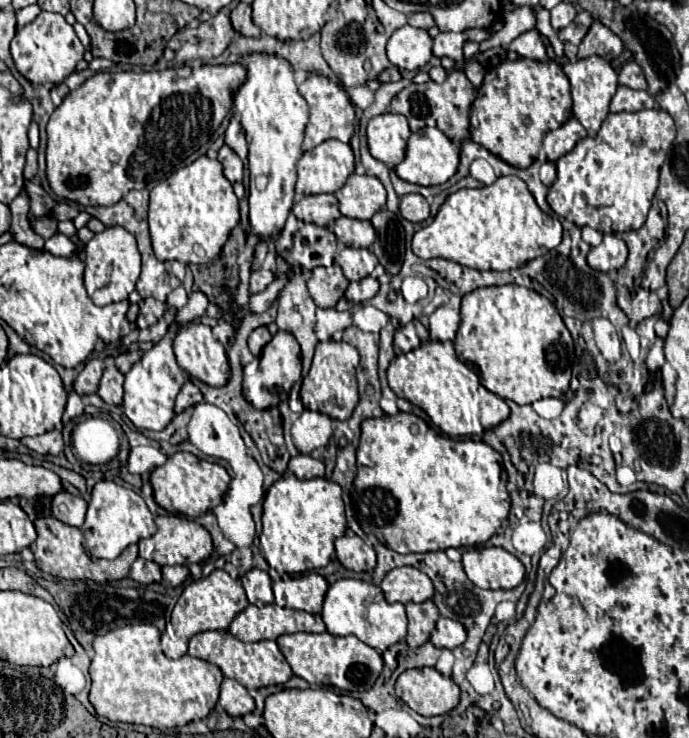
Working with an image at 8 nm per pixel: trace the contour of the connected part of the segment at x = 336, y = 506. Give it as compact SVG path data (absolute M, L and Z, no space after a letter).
M285 473L267 489L261 521L260 548L271 568L279 573L303 573L325 567L335 553L333 541L347 529L341 487L329 479L301 481Z

